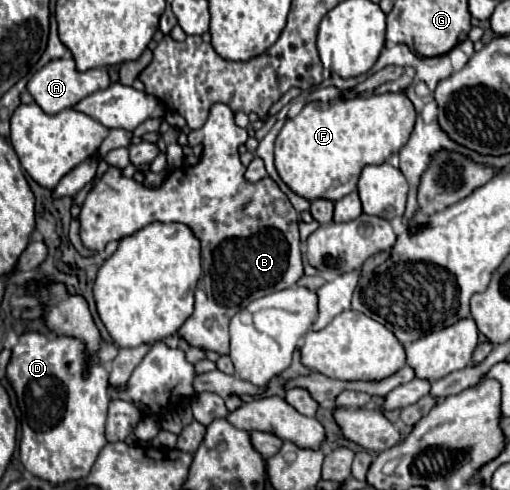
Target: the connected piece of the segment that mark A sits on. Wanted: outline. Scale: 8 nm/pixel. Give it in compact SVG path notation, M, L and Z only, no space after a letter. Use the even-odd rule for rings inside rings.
M57 59L57 61L49 61L43 69L39 69L27 83L27 91L31 93L31 97L35 99L35 103L47 113L47 115L57 115L63 109L71 109L75 107L81 99L85 99L87 95L107 89L109 87L109 75L105 69L89 69L85 73L75 69L75 61L73 59Z

